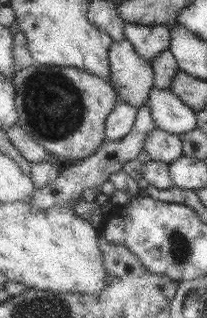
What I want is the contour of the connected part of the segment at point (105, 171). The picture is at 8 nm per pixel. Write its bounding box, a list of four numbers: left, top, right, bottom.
[29,105,157,210]

